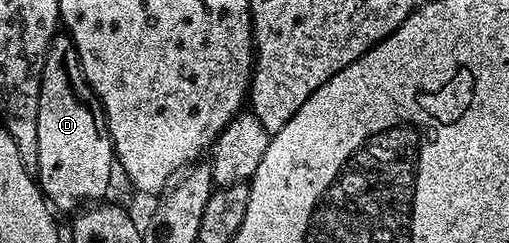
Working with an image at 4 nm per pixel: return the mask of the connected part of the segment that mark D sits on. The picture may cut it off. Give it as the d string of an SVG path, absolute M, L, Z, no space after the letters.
M58 32L53 35L47 48L39 88L37 185L58 211L76 211L86 204L104 199L101 197L109 190L113 170L115 174L113 141L109 139L105 109L89 86L87 76L83 76L75 44L69 39L68 33Z

